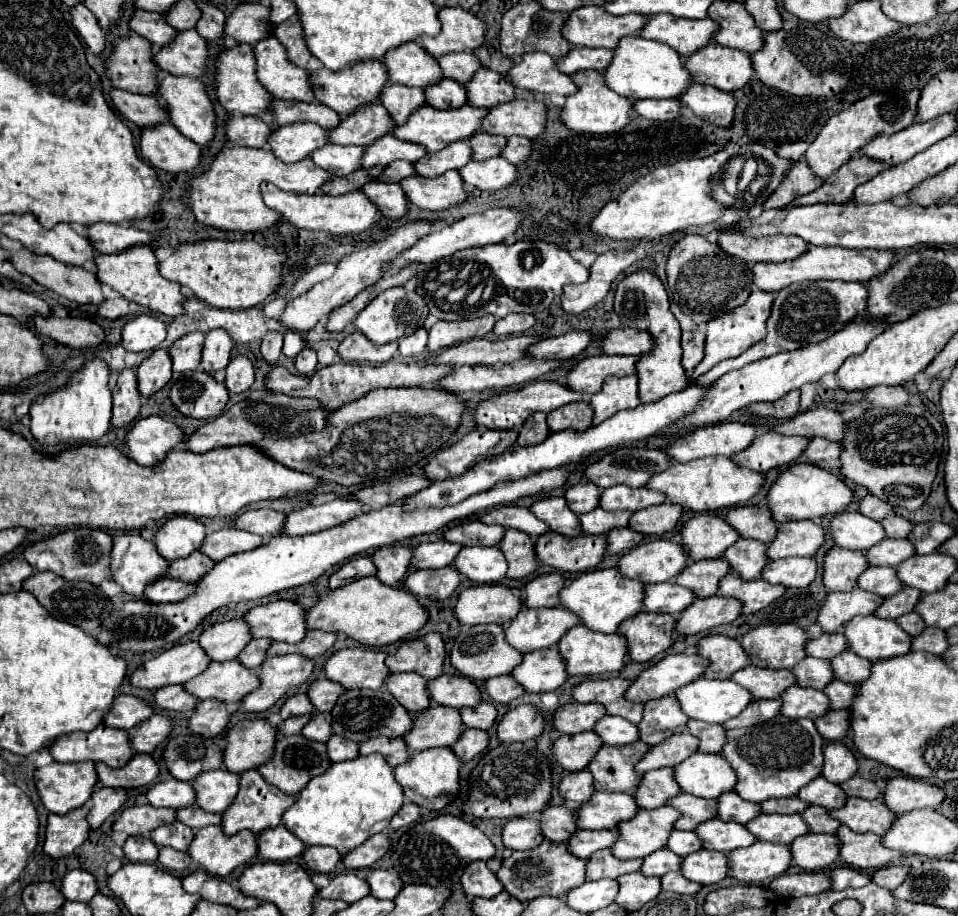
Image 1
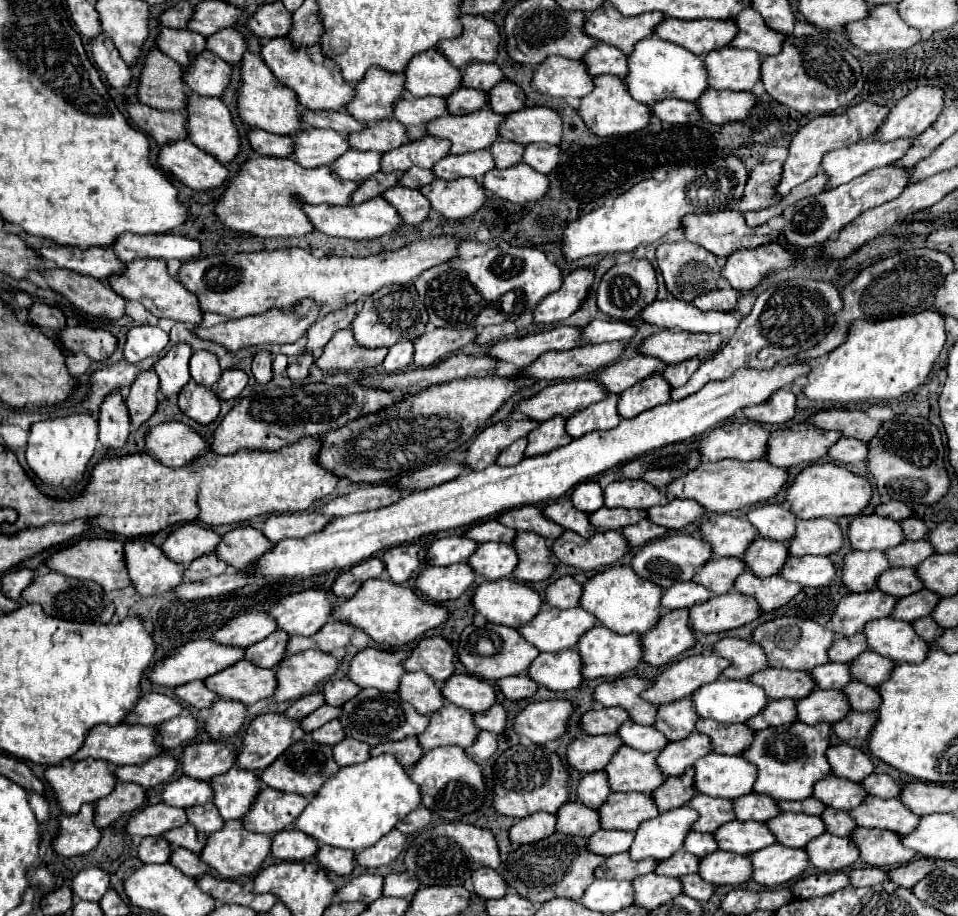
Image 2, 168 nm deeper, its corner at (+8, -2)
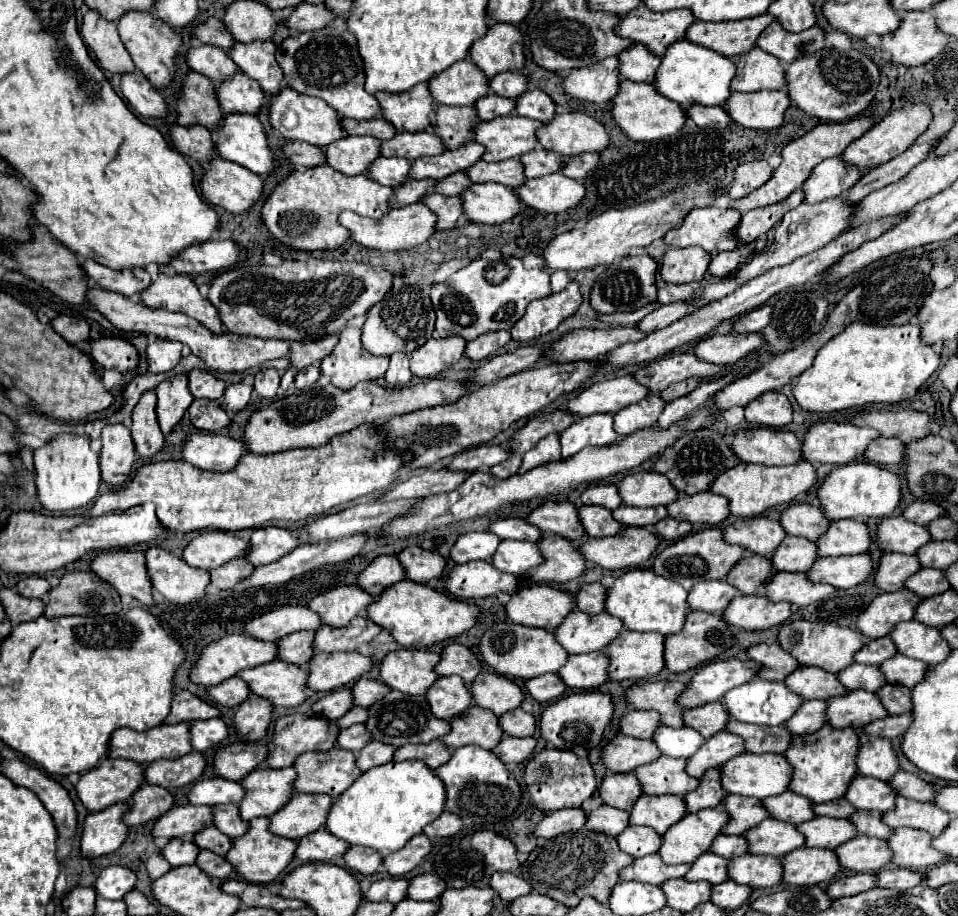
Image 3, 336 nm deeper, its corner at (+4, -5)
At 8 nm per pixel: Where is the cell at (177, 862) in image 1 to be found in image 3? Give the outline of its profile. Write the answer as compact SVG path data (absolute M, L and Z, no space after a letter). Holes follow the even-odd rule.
M209 850L199 852L197 866L203 868L203 872L207 872L211 878L217 878L217 880L227 880L231 874L235 874L235 868L223 856L209 852Z

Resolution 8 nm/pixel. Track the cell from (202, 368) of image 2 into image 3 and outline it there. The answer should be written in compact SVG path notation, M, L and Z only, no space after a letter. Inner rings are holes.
M195 368L189 372L189 392L195 400L219 400L225 392L225 382Z

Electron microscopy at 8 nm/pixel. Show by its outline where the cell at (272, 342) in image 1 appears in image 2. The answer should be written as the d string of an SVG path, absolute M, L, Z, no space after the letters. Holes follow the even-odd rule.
M257 351L253 357L253 377L257 379L257 383L267 383L273 375L271 371L271 363L273 363L273 355L269 351Z

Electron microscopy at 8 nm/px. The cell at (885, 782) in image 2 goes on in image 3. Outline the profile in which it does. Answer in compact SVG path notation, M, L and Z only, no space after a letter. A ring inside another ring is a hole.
M899 770L897 776L893 776L891 786L895 788L897 794L907 796L911 800L923 800L923 802L931 802L937 794L937 790L933 788L933 784L925 782L923 778L911 774L911 772L903 772Z

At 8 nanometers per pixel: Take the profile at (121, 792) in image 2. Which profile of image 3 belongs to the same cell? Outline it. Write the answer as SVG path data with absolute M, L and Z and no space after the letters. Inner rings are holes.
M145 784L131 798L131 812L125 816L127 826L143 826L151 820L161 818L175 804L173 794L163 786Z

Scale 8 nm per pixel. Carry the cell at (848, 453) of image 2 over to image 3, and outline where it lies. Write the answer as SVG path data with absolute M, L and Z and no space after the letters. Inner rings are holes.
M881 438L873 440L865 452L865 460L885 466L895 466L905 462L905 442L899 438Z

